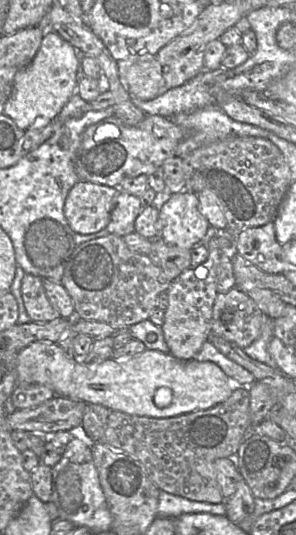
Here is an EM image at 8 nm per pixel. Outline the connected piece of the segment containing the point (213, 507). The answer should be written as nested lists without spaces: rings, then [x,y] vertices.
[[[164,490],[159,492],[158,516],[177,518],[186,513],[210,513],[225,515],[225,500],[221,503],[193,501]]]

